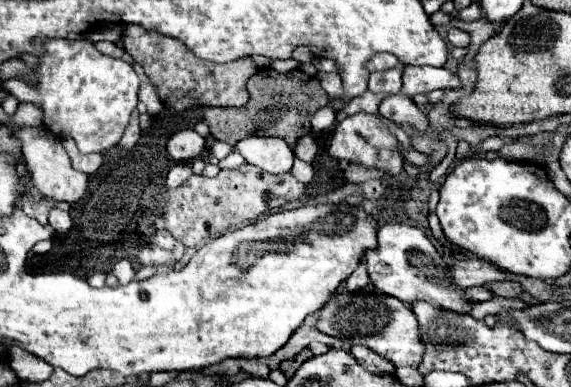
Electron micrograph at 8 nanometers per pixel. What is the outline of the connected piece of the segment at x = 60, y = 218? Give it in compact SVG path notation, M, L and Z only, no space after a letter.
M53 208L53 210L49 212L49 224L55 228L55 232L65 234L65 232L71 228L71 216L69 216L67 212L63 212L63 210Z

